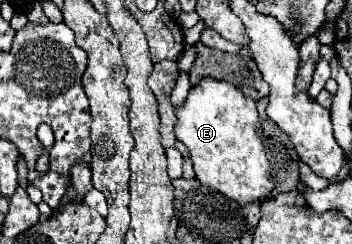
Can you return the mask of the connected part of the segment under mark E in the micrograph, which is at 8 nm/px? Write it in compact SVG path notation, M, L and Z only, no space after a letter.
M200 78L200 82L190 88L182 108L176 110L174 134L188 148L196 178L202 184L222 192L224 196L236 200L242 206L250 202L260 202L272 192L272 186L274 186L272 166L268 162L268 156L262 144L262 130L260 130L260 120L256 112L256 100L244 96L240 90L234 88L234 84L220 82L214 78Z

